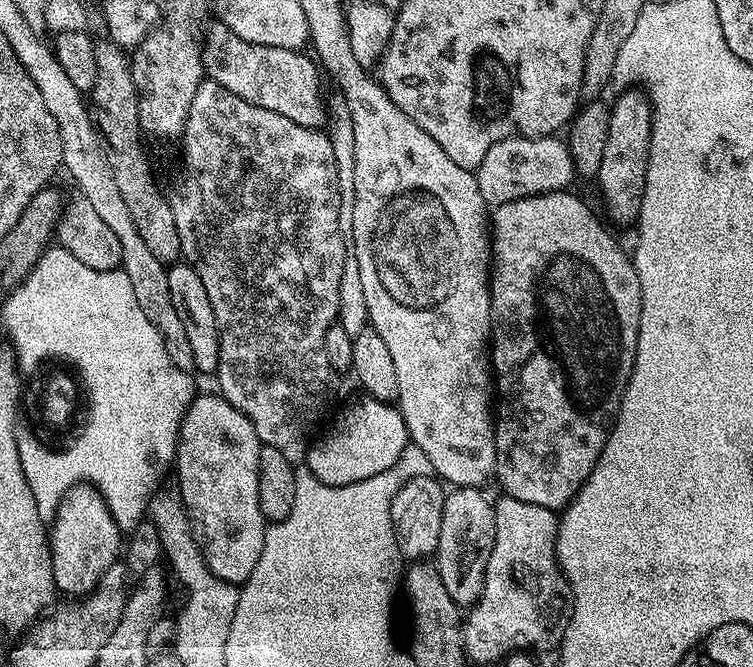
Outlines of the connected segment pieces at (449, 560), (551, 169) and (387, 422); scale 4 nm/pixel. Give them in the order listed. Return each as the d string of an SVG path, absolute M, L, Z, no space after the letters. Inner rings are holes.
M453 487L445 495L442 506L442 534L434 563L442 578L442 586L450 593L450 598L467 610L475 604L484 585L486 562L490 562L490 550L494 546L494 510L493 501L484 497L478 488Z
M555 135L534 138L511 136L502 142L494 142L494 146L486 150L486 158L482 158L480 167L474 172L484 203L495 206L520 198L571 189L572 179L578 175L578 169L571 160L567 143L563 139L556 139L560 138Z
M367 394L361 397L341 414L340 421L328 433L325 431L307 449L308 471L326 486L350 486L362 482L362 478L374 478L374 474L390 470L410 442L404 415L395 403L387 404Z

